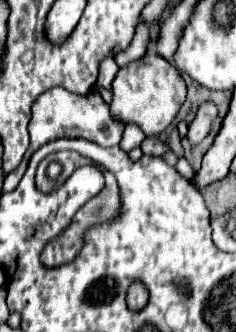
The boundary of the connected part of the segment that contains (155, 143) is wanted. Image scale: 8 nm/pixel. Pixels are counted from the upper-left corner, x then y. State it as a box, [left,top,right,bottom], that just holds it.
[142,138,170,156]

